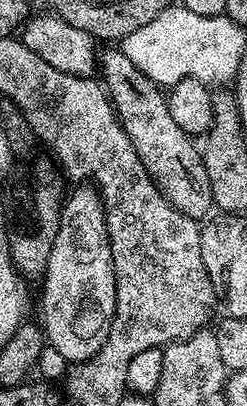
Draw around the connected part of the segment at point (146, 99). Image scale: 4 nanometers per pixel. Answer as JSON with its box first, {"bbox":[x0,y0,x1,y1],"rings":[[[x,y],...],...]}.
{"bbox":[101,49,213,221],"rings":[[[122,49],[107,51],[104,55],[102,52],[101,79],[119,122],[129,141],[133,141],[133,149],[137,149],[137,157],[141,157],[149,177],[159,186],[160,193],[185,217],[196,221],[206,220],[213,211],[209,173],[205,173],[196,140],[186,135],[177,121],[173,121],[167,96],[159,84],[145,77],[145,73],[141,73],[137,65],[125,57]]]}

